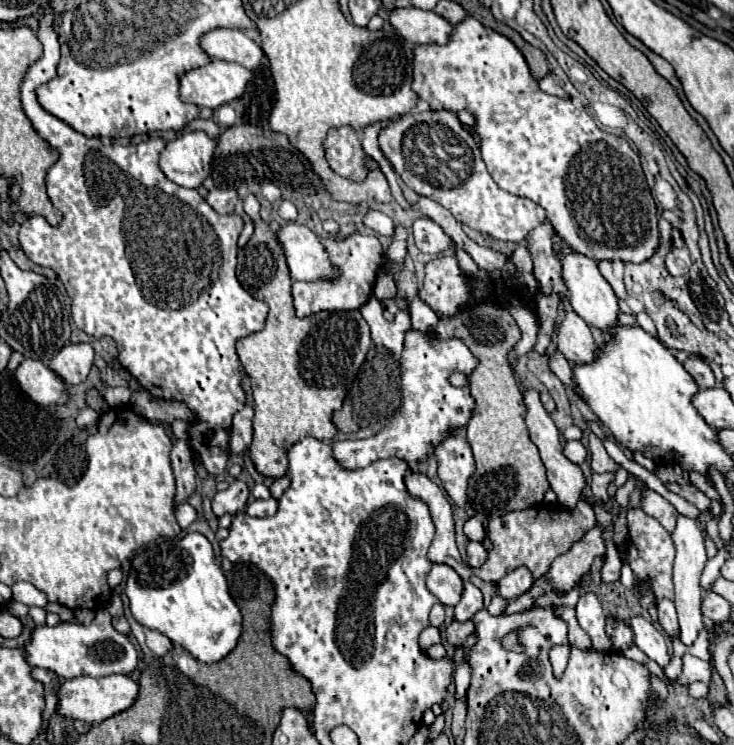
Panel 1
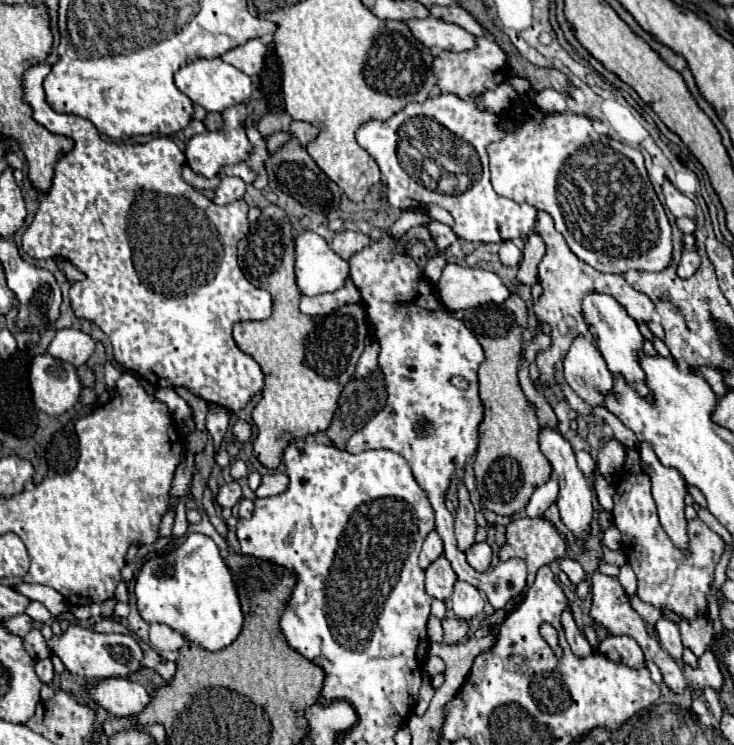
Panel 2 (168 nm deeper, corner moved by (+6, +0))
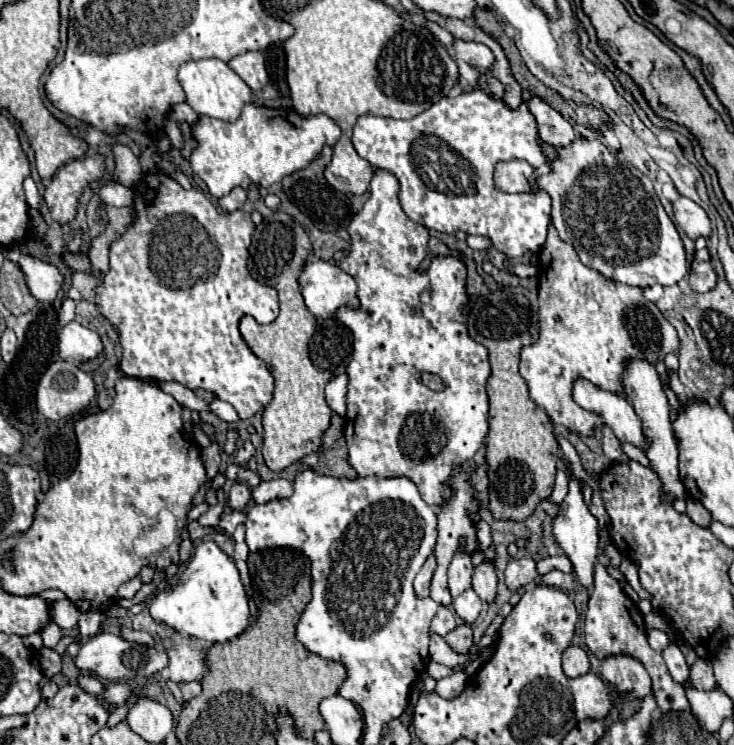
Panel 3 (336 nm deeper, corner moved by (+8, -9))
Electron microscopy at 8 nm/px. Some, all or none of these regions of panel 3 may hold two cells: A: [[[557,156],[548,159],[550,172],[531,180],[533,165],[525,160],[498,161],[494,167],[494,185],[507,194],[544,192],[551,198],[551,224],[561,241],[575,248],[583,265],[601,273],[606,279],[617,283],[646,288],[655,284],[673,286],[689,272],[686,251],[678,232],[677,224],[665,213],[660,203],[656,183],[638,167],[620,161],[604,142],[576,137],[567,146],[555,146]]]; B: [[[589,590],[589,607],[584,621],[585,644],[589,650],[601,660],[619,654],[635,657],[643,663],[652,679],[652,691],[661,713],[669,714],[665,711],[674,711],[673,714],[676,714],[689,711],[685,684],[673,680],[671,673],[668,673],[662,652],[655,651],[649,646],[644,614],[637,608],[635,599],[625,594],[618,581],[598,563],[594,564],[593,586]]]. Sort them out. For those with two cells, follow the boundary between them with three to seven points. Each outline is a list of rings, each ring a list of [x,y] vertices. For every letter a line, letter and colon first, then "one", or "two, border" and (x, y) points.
A: one
B: one

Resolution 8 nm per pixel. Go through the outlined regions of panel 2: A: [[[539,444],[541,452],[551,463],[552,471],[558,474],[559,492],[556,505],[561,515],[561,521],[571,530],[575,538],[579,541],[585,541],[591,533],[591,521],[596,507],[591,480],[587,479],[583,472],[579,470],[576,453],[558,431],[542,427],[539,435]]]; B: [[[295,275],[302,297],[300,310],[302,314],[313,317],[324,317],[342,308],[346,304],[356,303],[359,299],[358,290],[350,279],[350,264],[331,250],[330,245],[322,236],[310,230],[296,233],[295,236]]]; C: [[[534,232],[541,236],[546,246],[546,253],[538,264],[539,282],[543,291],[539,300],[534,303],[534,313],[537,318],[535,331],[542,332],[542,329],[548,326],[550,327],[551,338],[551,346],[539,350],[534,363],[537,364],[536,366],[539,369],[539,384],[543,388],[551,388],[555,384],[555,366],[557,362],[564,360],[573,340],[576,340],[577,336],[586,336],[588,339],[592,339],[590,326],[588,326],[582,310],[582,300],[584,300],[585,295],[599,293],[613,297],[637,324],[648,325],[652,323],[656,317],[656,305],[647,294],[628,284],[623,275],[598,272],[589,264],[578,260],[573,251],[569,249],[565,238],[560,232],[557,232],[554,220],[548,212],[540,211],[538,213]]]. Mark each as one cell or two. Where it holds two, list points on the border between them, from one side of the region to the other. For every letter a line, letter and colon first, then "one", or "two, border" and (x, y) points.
A: one
B: two, border (349, 278), (341, 287), (334, 291), (312, 296), (302, 295)
C: one

